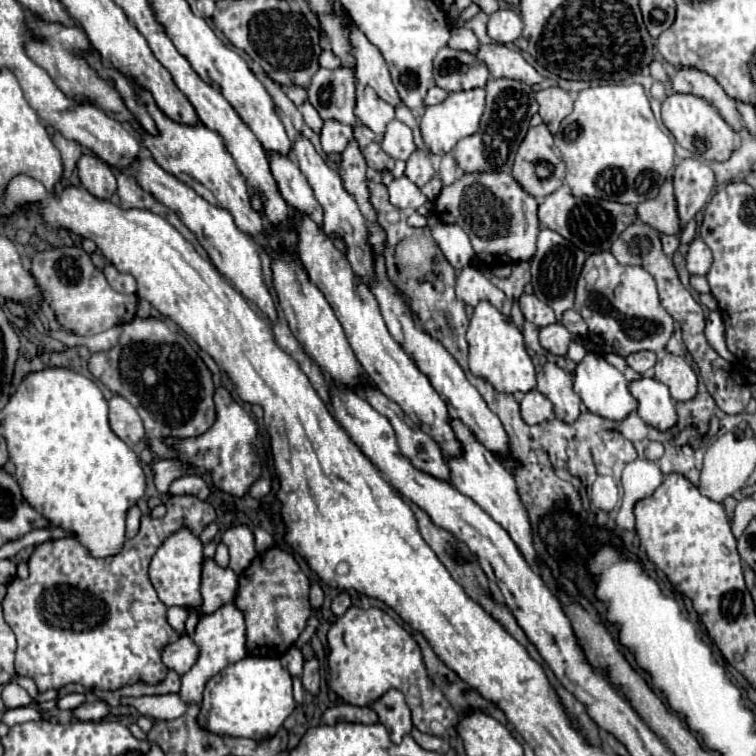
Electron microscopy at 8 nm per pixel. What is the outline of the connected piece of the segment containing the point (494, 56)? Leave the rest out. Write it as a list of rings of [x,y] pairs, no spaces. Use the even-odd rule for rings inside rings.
[[[502,43],[480,45],[480,49],[474,55],[488,67],[488,71],[494,79],[508,77],[508,79],[522,81],[526,85],[534,85],[534,83],[542,81],[540,73],[532,65],[526,63],[526,59],[520,55],[520,51],[508,49]]]

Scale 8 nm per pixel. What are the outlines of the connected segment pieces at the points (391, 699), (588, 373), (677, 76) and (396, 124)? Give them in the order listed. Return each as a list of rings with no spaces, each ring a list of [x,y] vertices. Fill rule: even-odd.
[[[388,689],[380,699],[370,705],[370,709],[378,715],[378,721],[388,729],[390,739],[394,743],[400,743],[402,737],[412,731],[410,709],[398,689]]]
[[[586,355],[584,361],[576,365],[574,391],[580,395],[582,403],[588,407],[590,413],[600,415],[604,419],[622,421],[628,413],[636,411],[636,407],[638,407],[638,401],[632,397],[632,393],[628,389],[628,381],[624,379],[624,375],[600,355]]]
[[[676,69],[676,73],[672,75],[672,85],[676,93],[690,93],[706,99],[736,133],[742,131],[744,125],[740,121],[736,103],[722,91],[714,77],[696,69]]]
[[[398,119],[390,121],[388,129],[384,133],[384,139],[382,139],[382,149],[392,159],[406,161],[416,151],[416,145],[414,145],[414,139],[412,139],[412,129]]]

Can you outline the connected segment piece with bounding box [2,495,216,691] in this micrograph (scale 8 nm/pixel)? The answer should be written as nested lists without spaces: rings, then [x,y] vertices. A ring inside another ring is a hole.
[[[192,495],[170,497],[166,509],[166,515],[160,519],[144,515],[138,535],[130,539],[124,545],[122,553],[114,557],[94,559],[72,537],[46,541],[34,549],[30,557],[28,579],[14,577],[8,583],[8,593],[2,601],[4,619],[18,637],[14,669],[20,677],[34,679],[38,691],[60,689],[68,683],[80,683],[84,687],[102,691],[116,691],[118,687],[136,681],[156,685],[166,677],[168,669],[160,659],[160,649],[180,639],[180,633],[174,631],[166,621],[166,605],[158,599],[148,579],[148,563],[154,551],[162,545],[162,541],[172,535],[178,527],[190,527],[194,535],[200,535],[204,527],[216,519],[214,507]]]

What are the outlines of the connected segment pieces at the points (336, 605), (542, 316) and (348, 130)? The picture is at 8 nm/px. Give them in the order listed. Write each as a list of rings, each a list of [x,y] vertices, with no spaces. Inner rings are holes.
[[[346,591],[340,593],[340,595],[336,595],[336,597],[332,599],[332,611],[334,611],[336,617],[340,617],[350,605],[352,605],[352,603],[350,603],[350,595],[348,595]]]
[[[522,295],[520,309],[522,309],[526,321],[534,323],[536,327],[546,327],[546,325],[556,323],[554,311],[550,307],[546,307],[546,303],[542,303],[536,295]]]
[[[326,121],[320,133],[320,141],[322,141],[324,153],[342,153],[352,141],[352,127],[334,123],[334,121]]]

